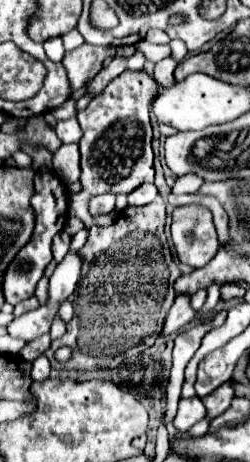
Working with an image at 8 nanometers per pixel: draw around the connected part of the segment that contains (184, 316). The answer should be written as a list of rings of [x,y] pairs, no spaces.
[[[179,294],[175,296],[175,302],[167,314],[167,320],[165,320],[165,328],[163,328],[163,334],[177,334],[181,328],[185,328],[185,324],[189,324],[193,318],[195,318],[195,312],[189,304],[189,294]]]

